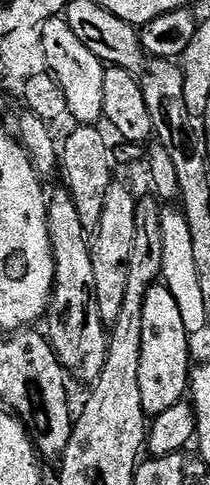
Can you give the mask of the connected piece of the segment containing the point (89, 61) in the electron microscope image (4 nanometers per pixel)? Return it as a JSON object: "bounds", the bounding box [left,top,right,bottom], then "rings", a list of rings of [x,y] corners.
{"bounds":[39,17,105,125],"rings":[[[54,17],[46,19],[40,24],[39,44],[41,57],[45,59],[45,66],[50,75],[56,79],[66,95],[66,109],[70,116],[77,118],[81,125],[97,125],[103,119],[103,73],[105,67],[100,59],[71,33],[71,25],[65,23],[64,18]]]}

